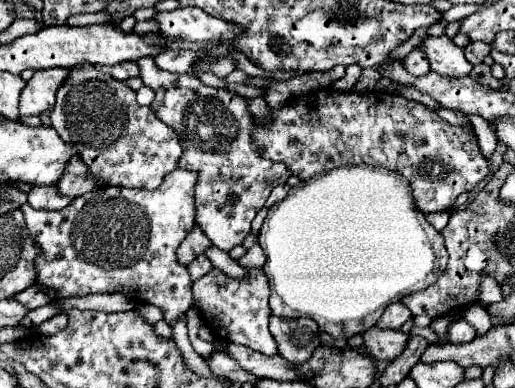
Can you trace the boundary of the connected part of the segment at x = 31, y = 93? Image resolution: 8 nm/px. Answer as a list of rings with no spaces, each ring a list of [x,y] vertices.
[[[40,69],[26,83],[20,95],[22,115],[40,115],[56,101],[58,87],[66,81],[68,69]]]

